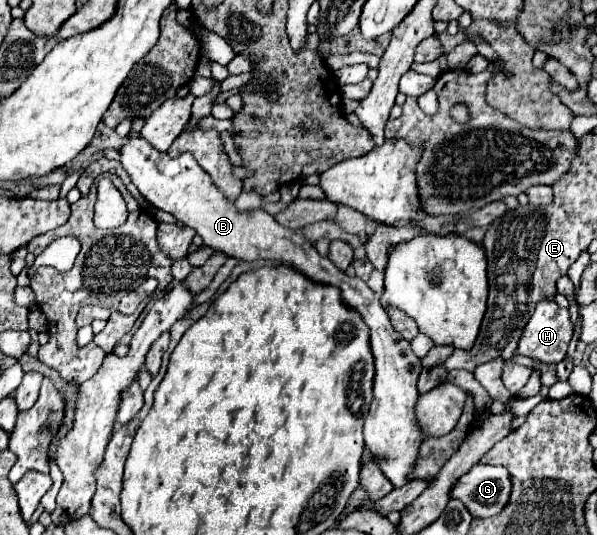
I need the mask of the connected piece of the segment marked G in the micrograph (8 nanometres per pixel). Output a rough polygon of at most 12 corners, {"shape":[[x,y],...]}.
{"shape":[[478,463],[454,483],[450,499],[472,517],[508,503],[504,467]]}

